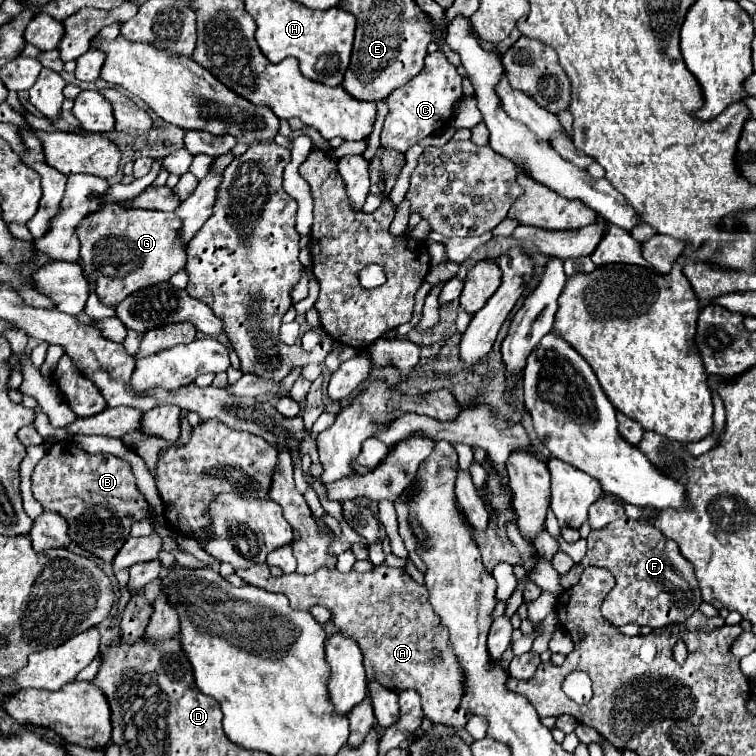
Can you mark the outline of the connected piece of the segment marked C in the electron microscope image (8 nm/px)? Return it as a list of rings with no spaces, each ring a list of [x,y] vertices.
[[[441,50],[427,54],[421,74],[389,94],[389,116],[385,118],[385,126],[381,132],[381,146],[387,150],[407,152],[413,144],[437,134],[451,120],[453,106],[461,98],[461,94],[461,76],[457,74],[455,66],[447,62]]]

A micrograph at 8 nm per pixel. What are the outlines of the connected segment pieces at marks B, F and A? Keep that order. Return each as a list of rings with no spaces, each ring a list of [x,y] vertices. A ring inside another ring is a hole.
[[[55,442],[55,446],[51,446],[35,466],[31,476],[31,490],[35,500],[41,502],[45,510],[55,510],[67,520],[69,538],[103,562],[113,560],[117,550],[129,538],[133,522],[149,520],[153,530],[159,530],[159,536],[163,538],[163,550],[171,552],[181,566],[205,566],[193,554],[179,548],[167,526],[159,526],[157,518],[149,516],[149,504],[137,490],[131,466],[123,458],[115,458],[111,454],[87,454],[75,442]]]
[[[623,516],[601,530],[593,530],[587,536],[587,558],[591,560],[591,566],[605,568],[615,576],[615,588],[607,594],[601,606],[605,620],[609,620],[613,626],[639,624],[639,626],[663,628],[671,624],[683,624],[693,612],[699,610],[703,602],[691,564],[681,556],[679,546],[673,540],[663,538],[663,534],[651,524]]]
[[[257,564],[247,570],[235,570],[237,576],[241,576],[251,586],[269,590],[269,592],[281,592],[289,598],[293,610],[309,610],[311,606],[319,604],[331,610],[331,622],[335,624],[337,632],[353,638],[361,652],[363,652],[363,666],[367,672],[367,680],[375,680],[383,686],[387,686],[393,692],[399,690],[415,690],[421,696],[423,714],[435,722],[445,726],[463,726],[469,720],[469,710],[463,710],[459,706],[461,702],[461,670],[457,666],[457,658],[451,654],[451,648],[447,646],[447,632],[439,628],[439,616],[431,610],[431,604],[427,600],[427,588],[419,586],[409,574],[405,574],[401,568],[389,568],[389,566],[375,566],[371,572],[357,574],[341,574],[337,570],[319,568],[315,574],[301,576],[301,574],[287,574],[287,576],[271,576],[267,564]]]

